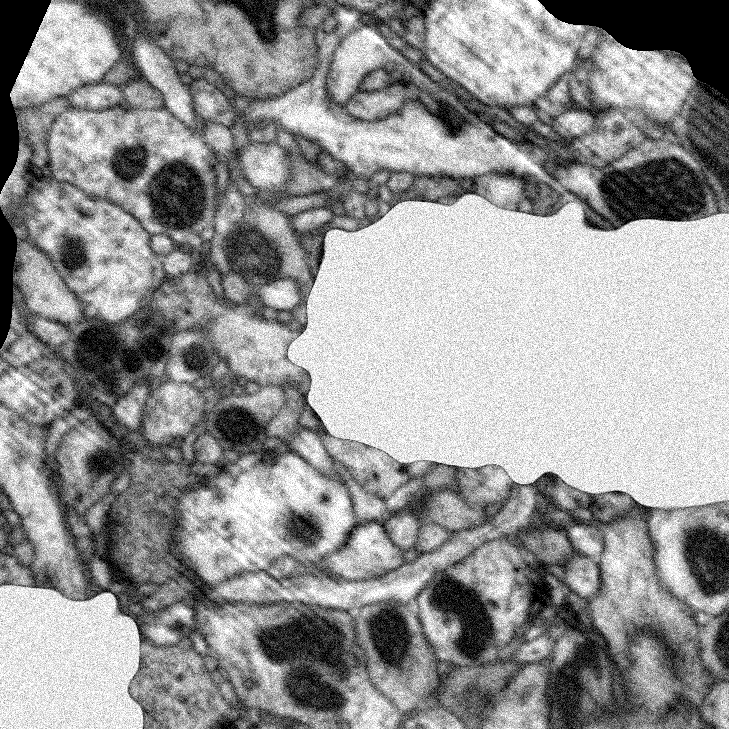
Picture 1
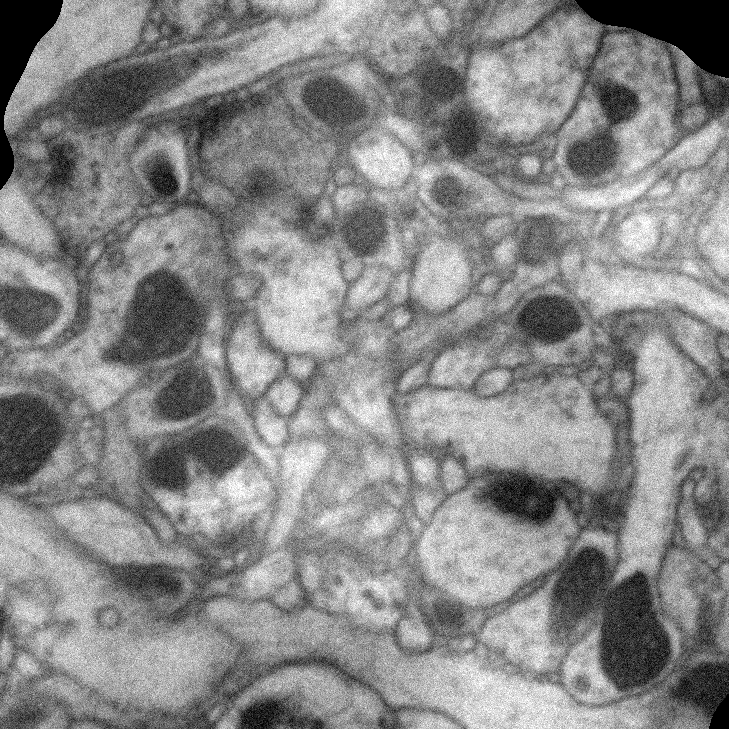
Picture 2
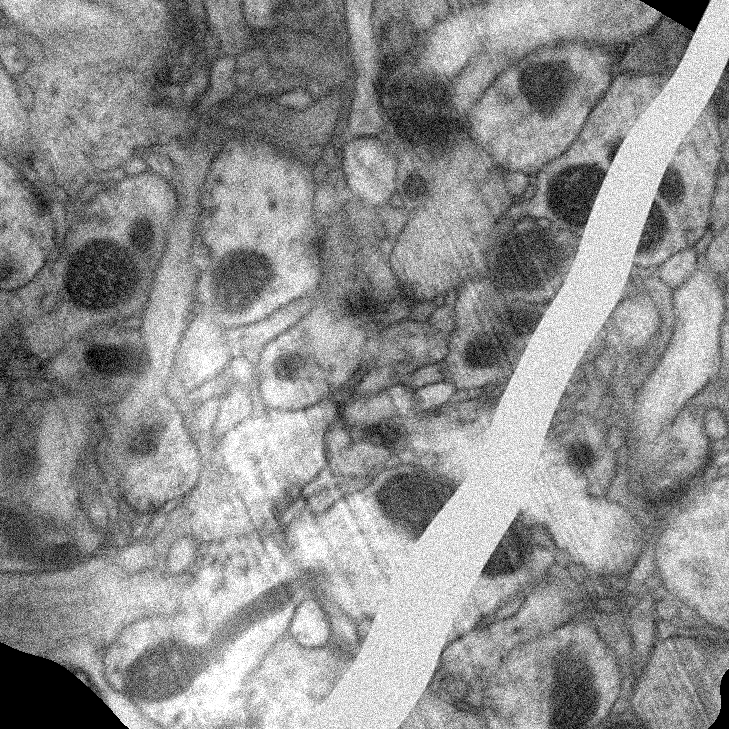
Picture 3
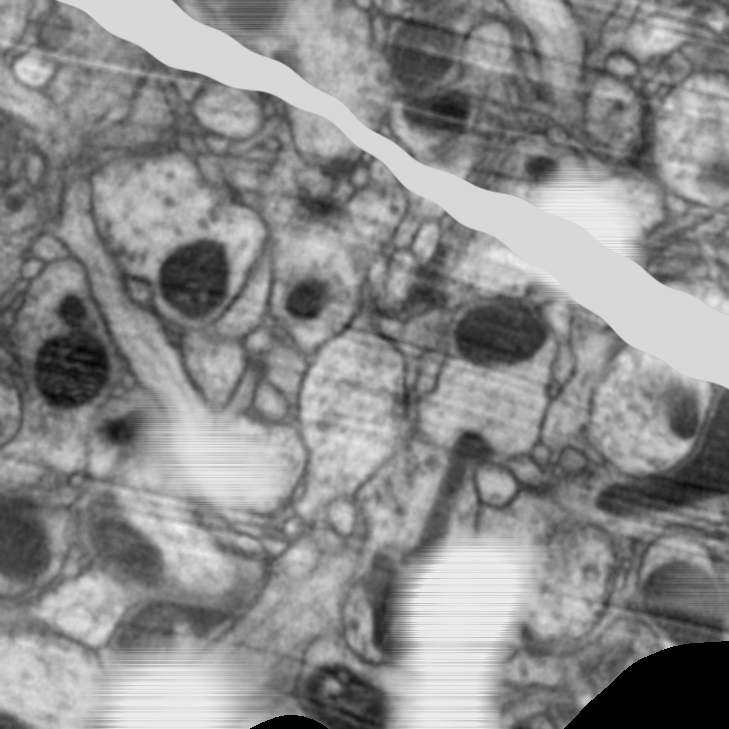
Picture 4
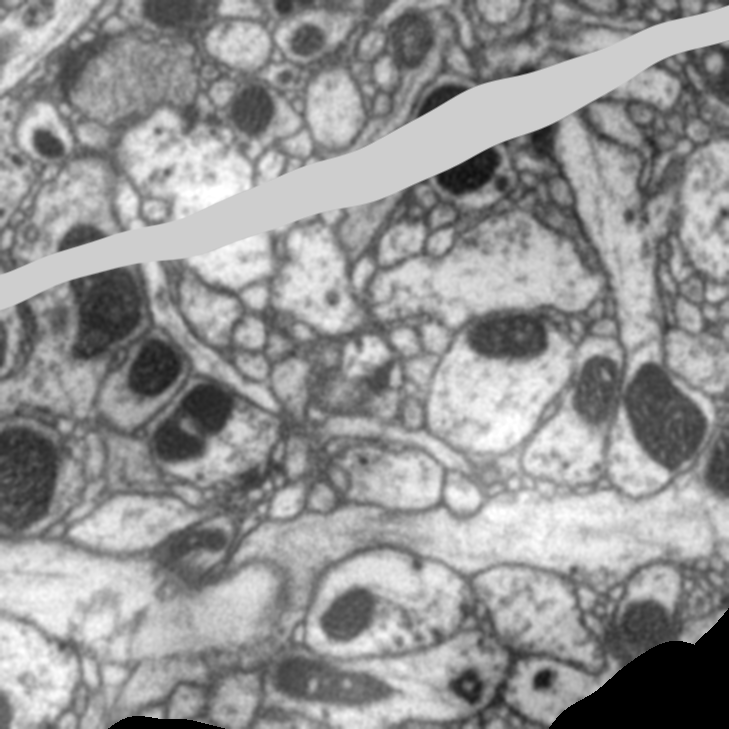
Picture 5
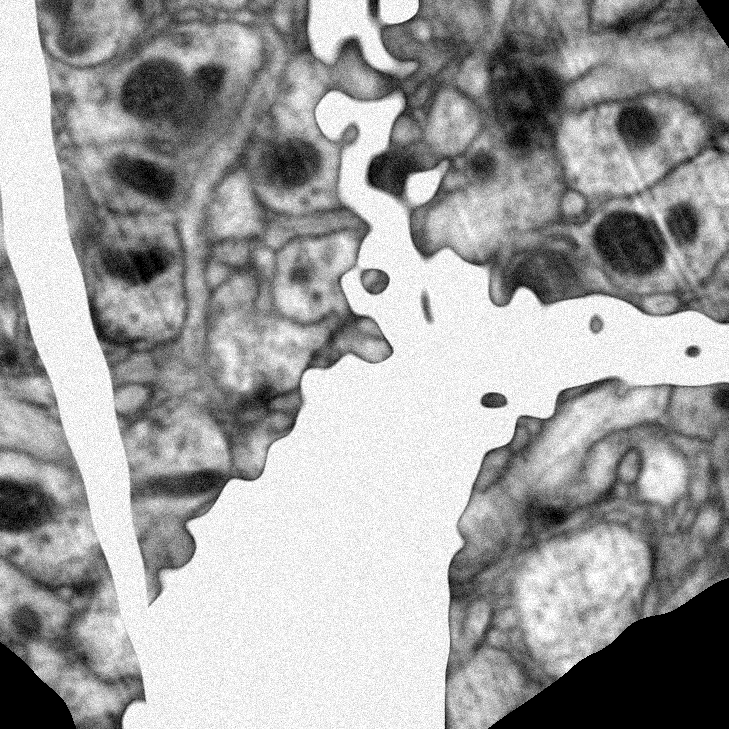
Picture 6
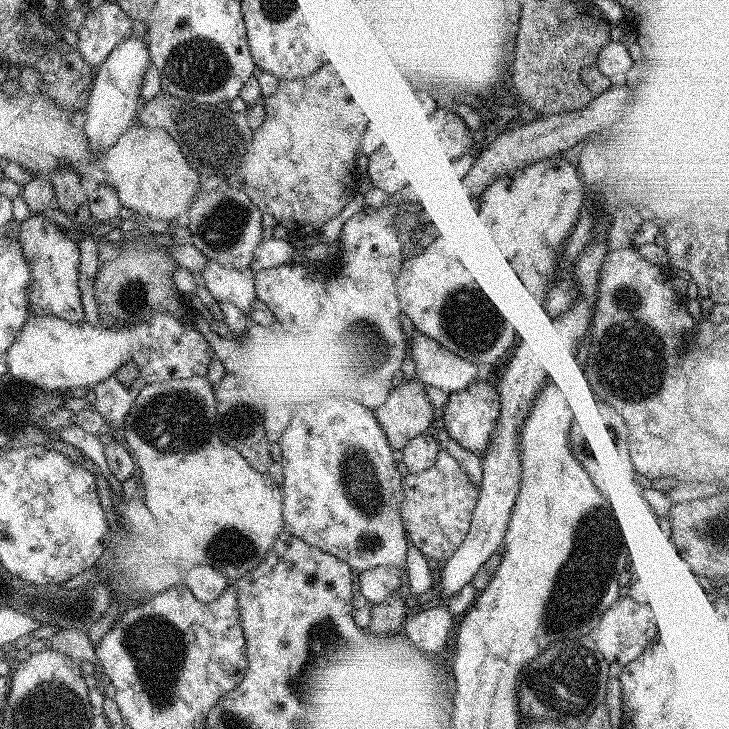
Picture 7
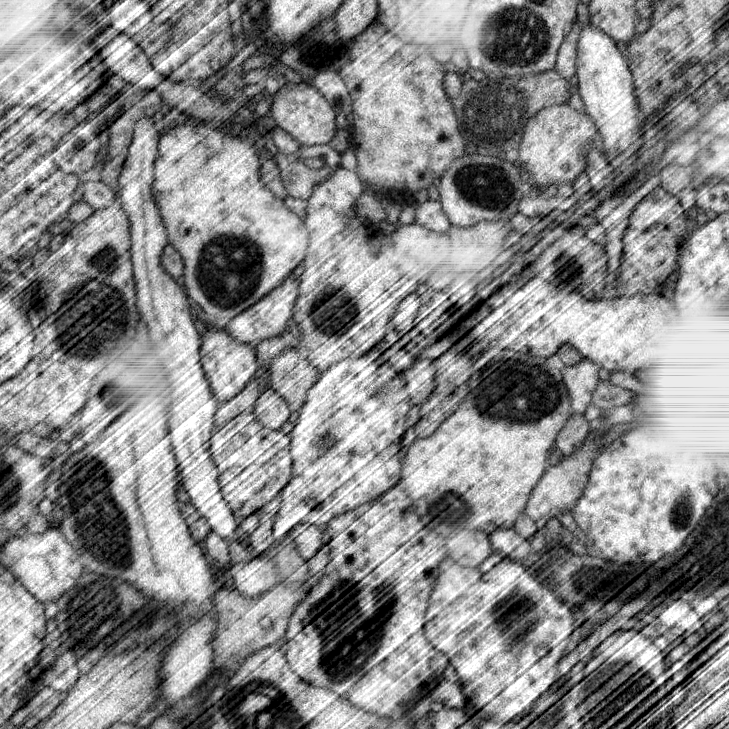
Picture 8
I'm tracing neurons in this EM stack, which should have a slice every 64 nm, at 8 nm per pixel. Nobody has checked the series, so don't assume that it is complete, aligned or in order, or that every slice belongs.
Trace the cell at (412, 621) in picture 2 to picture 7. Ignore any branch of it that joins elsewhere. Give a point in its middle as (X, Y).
(205, 583)

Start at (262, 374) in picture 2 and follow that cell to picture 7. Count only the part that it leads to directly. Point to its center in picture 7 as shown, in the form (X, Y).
(471, 416)

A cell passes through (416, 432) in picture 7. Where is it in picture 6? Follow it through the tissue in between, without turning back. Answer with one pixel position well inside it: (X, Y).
(241, 287)

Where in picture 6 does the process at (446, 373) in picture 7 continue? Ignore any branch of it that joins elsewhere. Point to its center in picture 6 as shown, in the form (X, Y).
(326, 222)

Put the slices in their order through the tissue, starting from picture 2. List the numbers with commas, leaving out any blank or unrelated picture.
2, 5, 1, 6, 3, 4, 8, 7

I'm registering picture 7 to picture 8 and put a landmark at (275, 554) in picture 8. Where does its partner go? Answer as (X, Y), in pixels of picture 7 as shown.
(405, 597)

